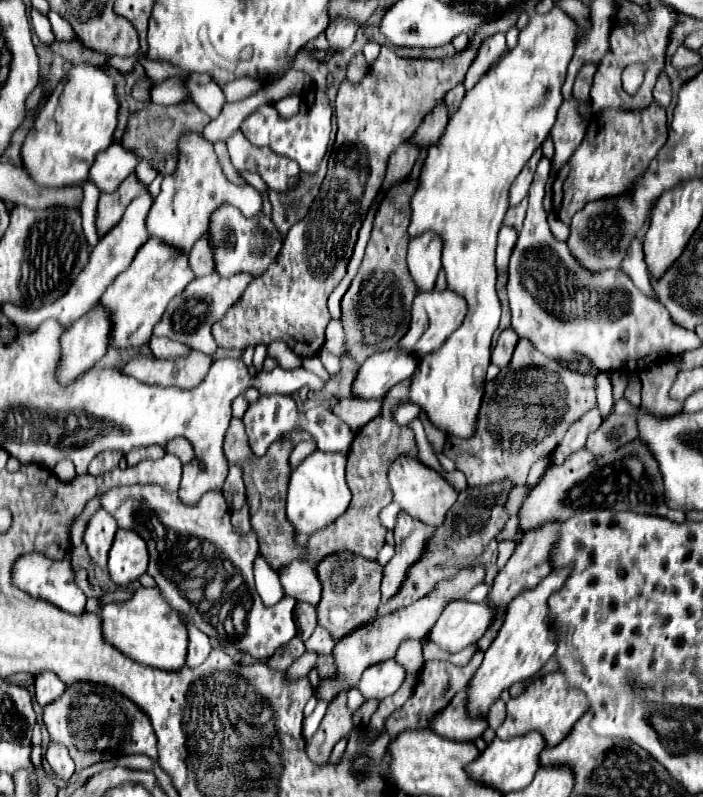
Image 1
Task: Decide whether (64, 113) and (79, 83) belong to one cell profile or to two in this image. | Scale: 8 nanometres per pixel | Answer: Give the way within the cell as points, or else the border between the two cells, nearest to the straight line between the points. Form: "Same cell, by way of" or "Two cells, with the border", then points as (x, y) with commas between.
Same cell, by way of (68, 98)

